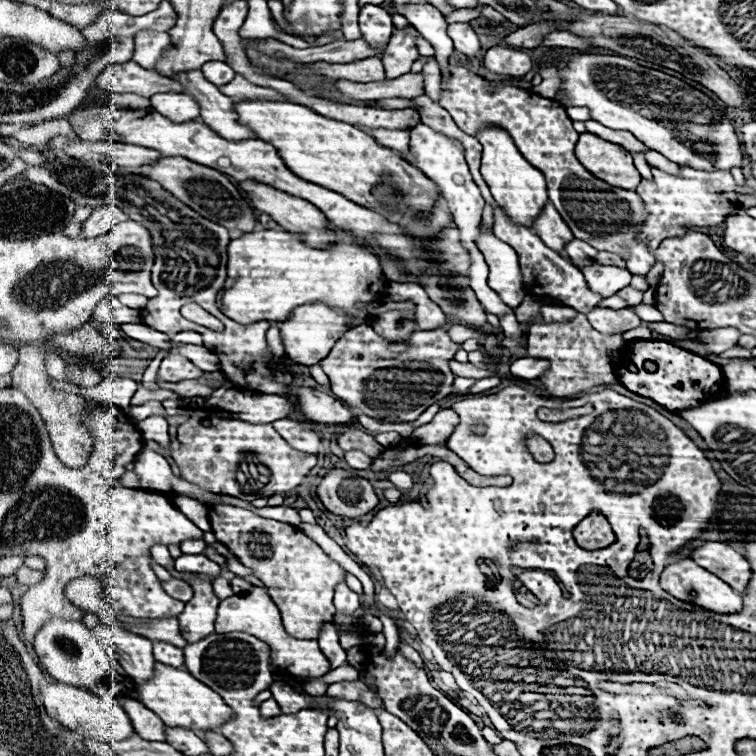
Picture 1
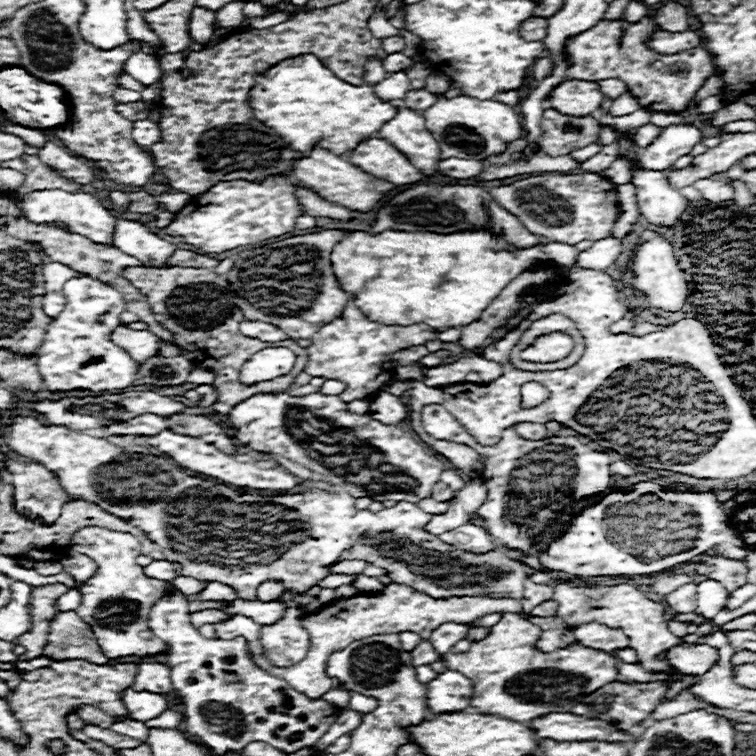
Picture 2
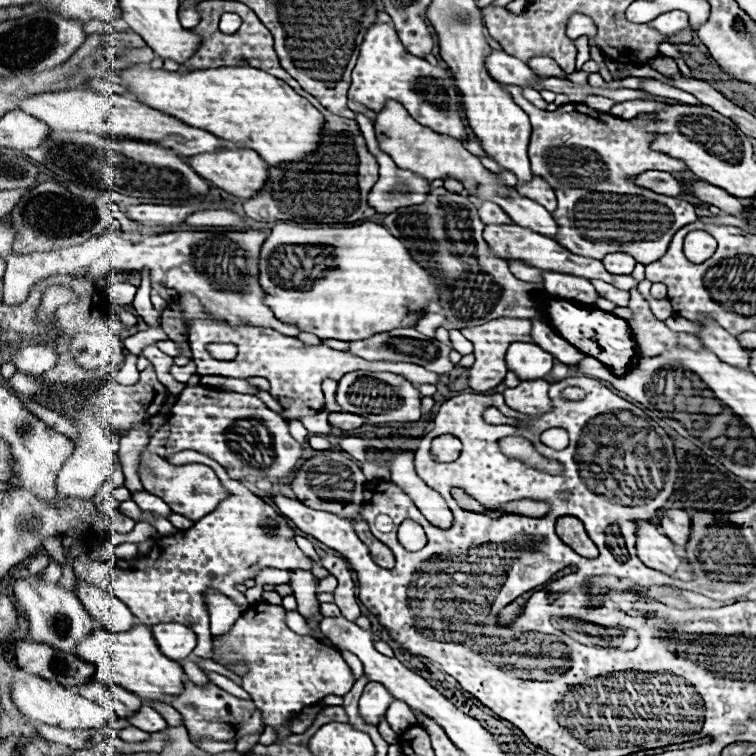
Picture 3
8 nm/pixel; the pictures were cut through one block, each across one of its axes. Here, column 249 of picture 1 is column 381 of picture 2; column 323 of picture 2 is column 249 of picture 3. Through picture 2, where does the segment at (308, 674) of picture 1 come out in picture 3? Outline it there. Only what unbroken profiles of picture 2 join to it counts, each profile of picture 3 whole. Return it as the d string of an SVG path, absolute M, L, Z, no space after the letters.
M268 602L250 606L228 634L216 638L212 660L228 670L236 664L246 666L246 674L240 676L242 688L262 708L266 726L276 730L276 742L292 734L290 720L306 706L320 702L328 694L344 696L356 680L338 650L324 646L312 636L294 634L284 624L284 608Z

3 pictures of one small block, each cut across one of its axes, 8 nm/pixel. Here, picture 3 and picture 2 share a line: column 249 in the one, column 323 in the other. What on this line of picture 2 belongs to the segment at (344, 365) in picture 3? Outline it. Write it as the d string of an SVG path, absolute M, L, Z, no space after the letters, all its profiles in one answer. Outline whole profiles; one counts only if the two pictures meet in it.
M348 296L348 304L344 306L344 312L338 320L332 320L322 326L314 336L312 336L312 346L308 346L308 364L304 368L306 374L310 376L320 376L326 380L340 380L346 384L346 390L340 394L344 402L356 400L356 398L366 398L374 392L378 392L380 386L386 384L390 378L390 370L386 370L388 356L416 346L416 344L426 344L426 340L434 338L434 328L426 324L412 324L412 326L382 326L376 322L370 322L368 318L362 316L360 308L354 304L354 296Z

